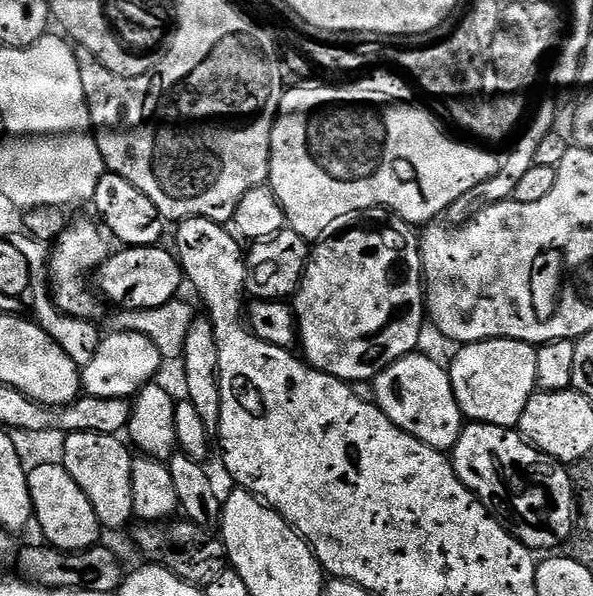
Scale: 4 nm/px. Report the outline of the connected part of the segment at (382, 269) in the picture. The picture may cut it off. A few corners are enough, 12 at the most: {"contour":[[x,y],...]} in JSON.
{"contour":[[398,216],[315,243],[292,297],[301,355],[373,381],[428,316]]}

